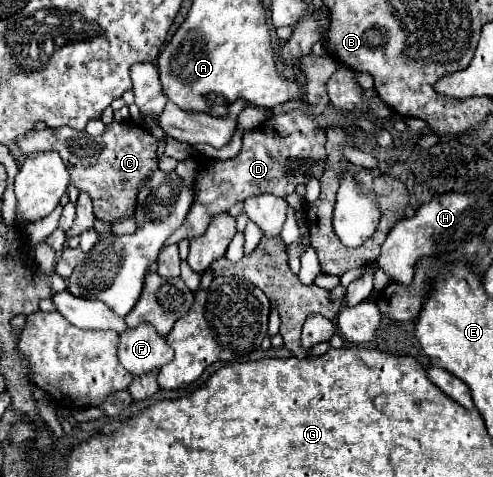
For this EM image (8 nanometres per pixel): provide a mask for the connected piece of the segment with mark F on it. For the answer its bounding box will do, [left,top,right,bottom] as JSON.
[118,323,174,377]

